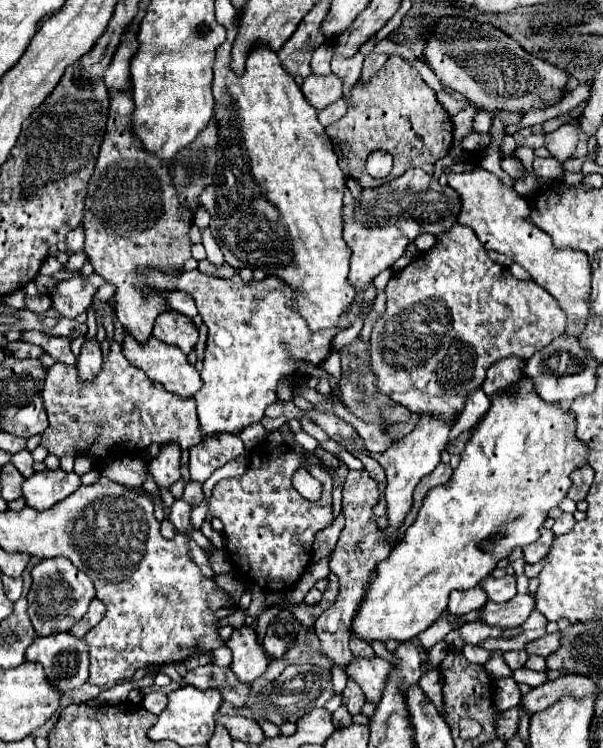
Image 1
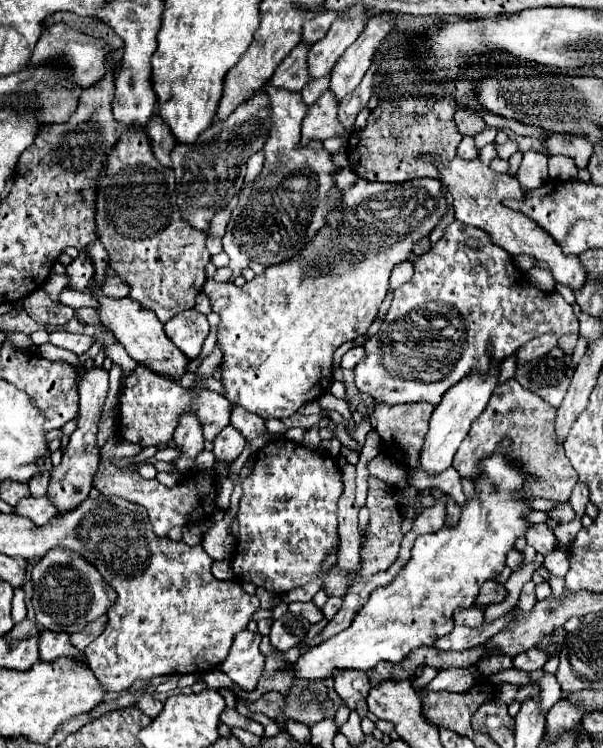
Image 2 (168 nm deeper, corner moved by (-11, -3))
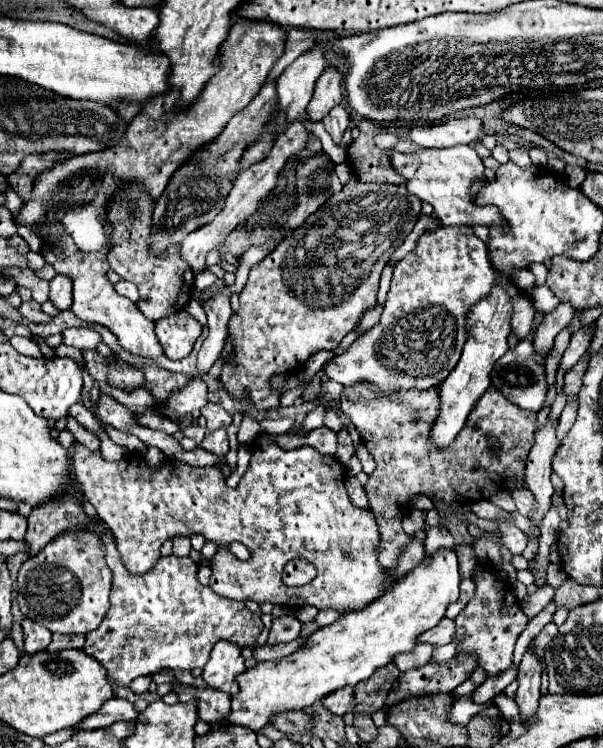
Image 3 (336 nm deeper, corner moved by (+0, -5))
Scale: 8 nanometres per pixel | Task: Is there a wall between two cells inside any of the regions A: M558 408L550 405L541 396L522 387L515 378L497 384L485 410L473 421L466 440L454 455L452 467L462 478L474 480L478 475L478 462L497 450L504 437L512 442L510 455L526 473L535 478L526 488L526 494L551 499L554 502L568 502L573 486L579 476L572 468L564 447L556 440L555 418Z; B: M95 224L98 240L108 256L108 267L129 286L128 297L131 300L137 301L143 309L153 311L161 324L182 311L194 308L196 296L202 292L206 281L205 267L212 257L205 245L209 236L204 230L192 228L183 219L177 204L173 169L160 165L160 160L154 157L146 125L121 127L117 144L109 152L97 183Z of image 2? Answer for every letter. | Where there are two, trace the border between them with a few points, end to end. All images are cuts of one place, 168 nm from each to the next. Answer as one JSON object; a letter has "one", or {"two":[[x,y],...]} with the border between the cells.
{"A":"one","B":"one"}

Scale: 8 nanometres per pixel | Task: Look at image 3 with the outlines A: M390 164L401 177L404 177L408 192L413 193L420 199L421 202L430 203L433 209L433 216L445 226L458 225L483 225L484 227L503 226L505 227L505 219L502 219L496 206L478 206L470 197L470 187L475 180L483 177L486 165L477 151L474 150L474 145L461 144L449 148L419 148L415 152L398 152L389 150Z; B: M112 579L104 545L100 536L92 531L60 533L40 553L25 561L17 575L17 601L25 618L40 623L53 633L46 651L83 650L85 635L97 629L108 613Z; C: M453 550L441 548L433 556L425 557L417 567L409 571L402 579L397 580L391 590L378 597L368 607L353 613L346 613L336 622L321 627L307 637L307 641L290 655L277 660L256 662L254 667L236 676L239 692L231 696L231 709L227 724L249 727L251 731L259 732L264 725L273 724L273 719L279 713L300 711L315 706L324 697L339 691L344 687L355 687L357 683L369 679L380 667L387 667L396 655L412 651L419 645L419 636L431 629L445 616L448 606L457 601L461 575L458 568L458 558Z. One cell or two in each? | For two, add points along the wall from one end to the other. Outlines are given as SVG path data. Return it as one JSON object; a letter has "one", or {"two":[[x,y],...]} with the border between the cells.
{"A":"one","B":{"two":[[53,634],[56,632],[84,635]]},"C":"one"}

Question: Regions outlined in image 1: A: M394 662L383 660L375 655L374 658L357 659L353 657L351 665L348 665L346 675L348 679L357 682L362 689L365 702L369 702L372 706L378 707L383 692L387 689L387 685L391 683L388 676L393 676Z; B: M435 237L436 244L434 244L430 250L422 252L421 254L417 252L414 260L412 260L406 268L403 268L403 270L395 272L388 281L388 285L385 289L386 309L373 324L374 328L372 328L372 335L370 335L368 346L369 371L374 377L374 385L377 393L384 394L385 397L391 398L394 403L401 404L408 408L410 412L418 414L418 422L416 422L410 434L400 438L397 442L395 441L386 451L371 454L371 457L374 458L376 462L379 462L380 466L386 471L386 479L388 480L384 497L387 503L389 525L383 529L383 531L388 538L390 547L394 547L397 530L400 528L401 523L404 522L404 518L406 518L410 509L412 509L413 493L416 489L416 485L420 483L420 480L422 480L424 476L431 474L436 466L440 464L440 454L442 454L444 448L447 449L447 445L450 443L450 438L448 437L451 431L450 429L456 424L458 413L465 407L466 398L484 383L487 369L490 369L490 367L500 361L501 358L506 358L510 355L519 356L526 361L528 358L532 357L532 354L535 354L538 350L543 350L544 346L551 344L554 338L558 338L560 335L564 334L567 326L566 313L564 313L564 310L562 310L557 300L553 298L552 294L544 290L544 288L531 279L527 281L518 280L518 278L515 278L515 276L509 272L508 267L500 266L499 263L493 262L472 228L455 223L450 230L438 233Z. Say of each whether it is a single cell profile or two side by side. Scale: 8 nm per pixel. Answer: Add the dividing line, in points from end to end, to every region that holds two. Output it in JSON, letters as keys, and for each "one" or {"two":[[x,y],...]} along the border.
{"A":"one","B":{"two":[[417,413],[428,412],[447,420],[454,415],[456,416]]}}

